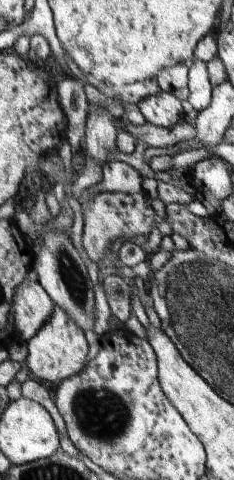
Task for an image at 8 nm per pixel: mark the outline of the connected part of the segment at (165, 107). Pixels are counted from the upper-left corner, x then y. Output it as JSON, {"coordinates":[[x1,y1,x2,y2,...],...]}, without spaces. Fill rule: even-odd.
{"coordinates":[[160,91,137,105,146,122,158,127,172,127,182,119,183,104,172,93]]}

